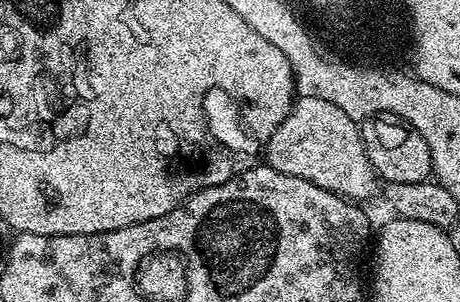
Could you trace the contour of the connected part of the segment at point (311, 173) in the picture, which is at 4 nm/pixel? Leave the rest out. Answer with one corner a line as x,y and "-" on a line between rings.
298,96
296,103
287,117
280,122
264,147
265,163
271,168
280,170
280,174
292,174
304,178
308,182
316,182
316,186
324,186
324,190
344,196
351,202
366,202
370,195
380,188
380,180
366,153
359,125
340,106
332,102
324,102
324,98
315,96

